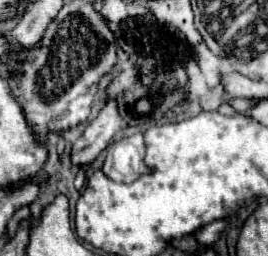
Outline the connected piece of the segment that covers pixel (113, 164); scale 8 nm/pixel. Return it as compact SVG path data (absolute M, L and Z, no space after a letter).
M135 133L123 137L107 147L107 157L103 163L103 173L117 183L131 183L145 173L145 143L143 135Z

